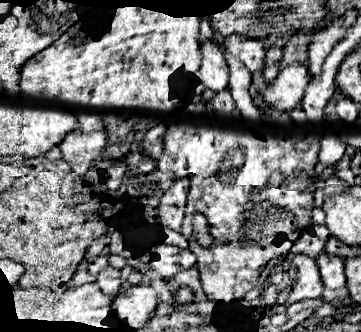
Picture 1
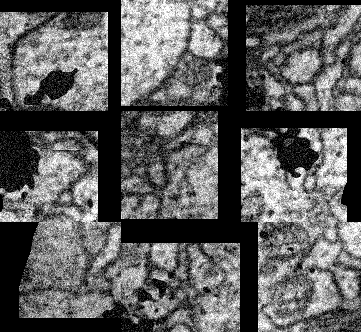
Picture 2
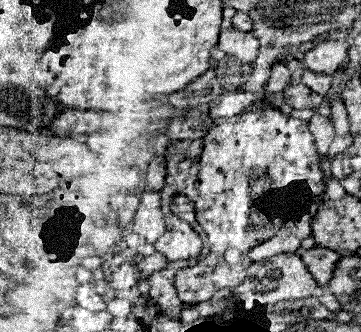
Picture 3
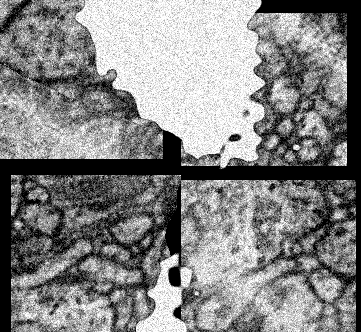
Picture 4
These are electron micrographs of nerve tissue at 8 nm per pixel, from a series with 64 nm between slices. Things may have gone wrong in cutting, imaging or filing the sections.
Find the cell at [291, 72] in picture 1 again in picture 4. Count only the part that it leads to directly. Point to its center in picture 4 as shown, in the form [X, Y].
[131, 230]

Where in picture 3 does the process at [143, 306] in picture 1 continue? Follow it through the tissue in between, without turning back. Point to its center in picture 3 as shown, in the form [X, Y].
[84, 322]

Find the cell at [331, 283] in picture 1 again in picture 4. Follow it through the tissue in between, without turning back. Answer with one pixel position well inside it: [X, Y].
[328, 286]

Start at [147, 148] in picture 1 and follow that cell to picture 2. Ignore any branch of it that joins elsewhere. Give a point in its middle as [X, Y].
[156, 170]

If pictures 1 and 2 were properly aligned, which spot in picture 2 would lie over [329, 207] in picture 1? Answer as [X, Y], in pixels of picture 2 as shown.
[342, 226]

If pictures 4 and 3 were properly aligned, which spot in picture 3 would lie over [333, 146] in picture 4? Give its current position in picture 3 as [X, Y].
[143, 280]

